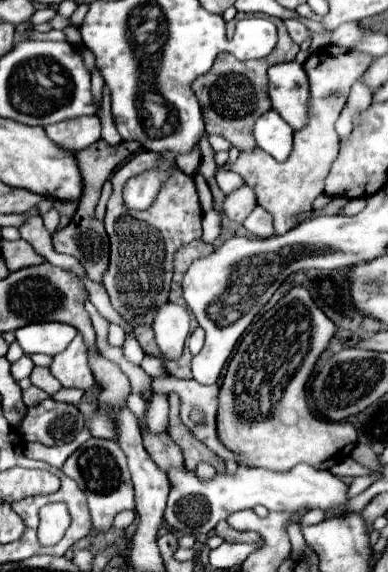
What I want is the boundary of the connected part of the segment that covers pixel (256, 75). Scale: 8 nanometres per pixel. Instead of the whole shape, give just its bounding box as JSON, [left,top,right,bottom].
[193,18,299,152]

